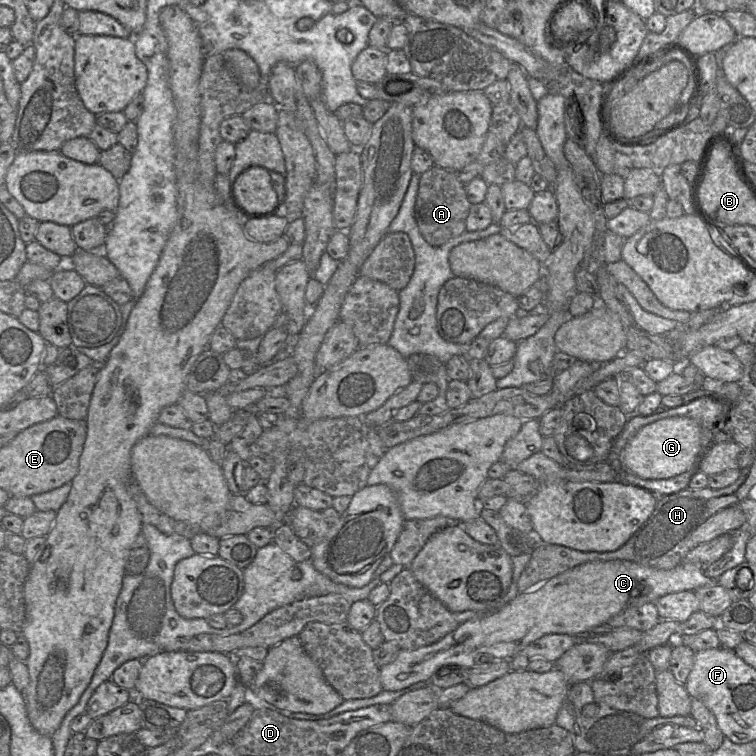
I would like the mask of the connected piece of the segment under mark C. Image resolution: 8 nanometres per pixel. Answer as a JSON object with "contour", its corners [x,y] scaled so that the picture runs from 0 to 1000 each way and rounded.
{"contour":[[[831,741],[784,742],[755,751],[713,775],[687,784],[685,788],[661,806],[636,812],[619,820],[586,843],[583,847],[546,860],[530,858],[519,877],[503,884],[503,901],[507,913],[526,914],[554,902],[567,902],[582,884],[610,881],[623,885],[632,877],[649,873],[676,873],[694,856],[725,839],[750,839],[763,841],[779,832],[799,827],[807,817],[829,803],[866,798],[872,791],[893,783],[919,782],[930,775],[951,775],[948,766],[931,761],[931,749],[903,742],[886,754],[868,753]]]}

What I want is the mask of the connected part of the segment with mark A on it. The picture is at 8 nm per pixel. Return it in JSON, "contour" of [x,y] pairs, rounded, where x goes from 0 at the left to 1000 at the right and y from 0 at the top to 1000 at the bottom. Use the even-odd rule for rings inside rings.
{"contour":[[[574,218],[556,231],[548,274],[548,287],[562,319],[570,325],[583,325],[616,304],[616,290],[624,270],[618,263],[615,243],[601,228]]]}

